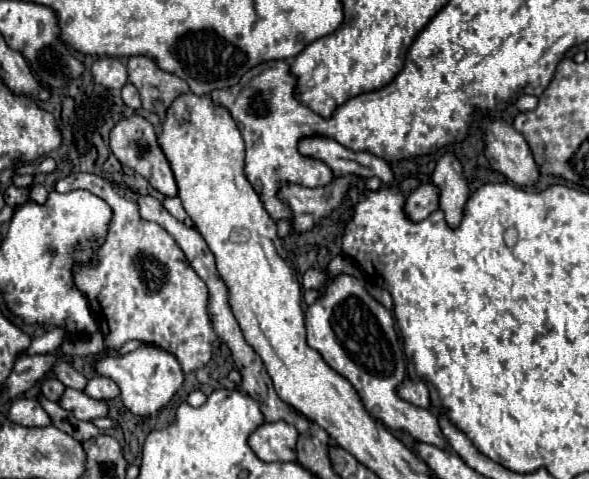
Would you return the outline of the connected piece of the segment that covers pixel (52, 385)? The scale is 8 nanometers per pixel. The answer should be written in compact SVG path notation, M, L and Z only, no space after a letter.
M50 376L50 378L44 378L42 384L40 384L42 394L44 394L48 400L52 400L52 402L58 402L58 400L60 400L64 388L66 388L66 386L64 386L60 380L52 378L52 376Z

